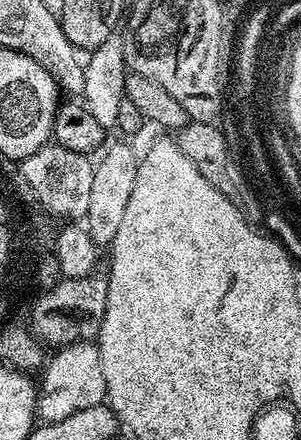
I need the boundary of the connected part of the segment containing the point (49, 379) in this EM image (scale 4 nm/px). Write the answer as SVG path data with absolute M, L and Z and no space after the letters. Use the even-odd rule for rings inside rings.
M80 341L67 344L64 348L57 349L52 356L44 376L40 378L38 384L36 411L41 423L53 424L56 421L62 421L63 418L68 418L80 410L101 404L107 399L105 394L106 378L103 377L101 354L97 343Z

